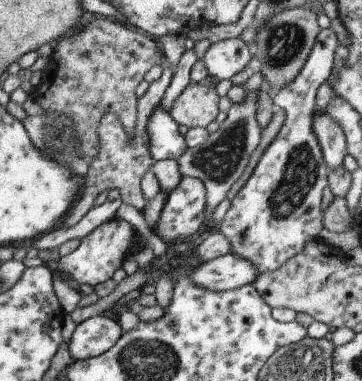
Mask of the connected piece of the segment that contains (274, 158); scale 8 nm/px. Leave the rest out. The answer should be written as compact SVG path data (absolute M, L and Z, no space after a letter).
M330 27L321 29L301 71L290 84L283 86L283 89L275 94L272 99L272 113L282 108L285 111L285 122L277 132L277 136L265 148L261 158L257 160L247 182L229 202L229 208L223 220L219 222L219 233L227 236L228 242L232 245L232 252L229 254L234 253L255 263L258 266L258 274L278 269L291 256L301 251L309 240L316 240L320 232L323 217L319 212L319 205L323 188L328 186L329 171L324 164L322 151L312 130L312 113L314 112L316 89L326 82L334 64L333 51L338 41L339 36Z

